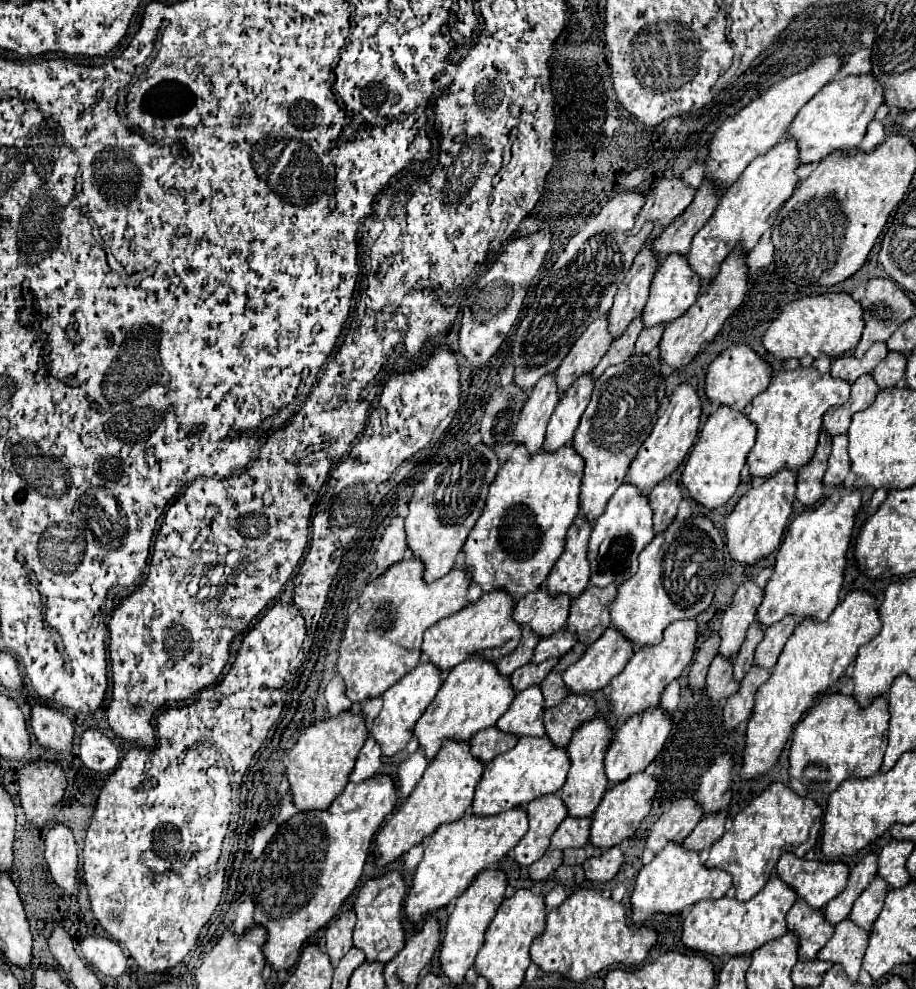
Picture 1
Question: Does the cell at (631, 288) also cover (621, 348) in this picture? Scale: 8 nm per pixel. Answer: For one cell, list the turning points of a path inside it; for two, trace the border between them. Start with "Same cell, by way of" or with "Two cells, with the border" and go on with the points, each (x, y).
Two cells, with the border (615, 338), (622, 336), (622, 333), (626, 332), (628, 325), (638, 315), (642, 314)

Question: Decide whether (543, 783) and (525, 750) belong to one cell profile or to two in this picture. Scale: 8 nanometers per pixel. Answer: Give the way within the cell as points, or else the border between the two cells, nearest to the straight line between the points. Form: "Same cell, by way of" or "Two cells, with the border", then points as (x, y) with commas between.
Same cell, by way of (533, 769)

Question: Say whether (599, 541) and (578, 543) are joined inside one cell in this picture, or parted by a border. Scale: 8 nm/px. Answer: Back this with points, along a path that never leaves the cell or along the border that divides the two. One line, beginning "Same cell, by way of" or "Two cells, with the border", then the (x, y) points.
Two cells, with the border (589, 584), (591, 571), (589, 561), (587, 560), (587, 550), (589, 549), (589, 538), (593, 531), (592, 523)

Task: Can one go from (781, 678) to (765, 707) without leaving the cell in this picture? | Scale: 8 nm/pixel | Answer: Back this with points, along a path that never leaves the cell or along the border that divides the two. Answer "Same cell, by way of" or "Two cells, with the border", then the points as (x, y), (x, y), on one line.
Same cell, by way of (775, 693)

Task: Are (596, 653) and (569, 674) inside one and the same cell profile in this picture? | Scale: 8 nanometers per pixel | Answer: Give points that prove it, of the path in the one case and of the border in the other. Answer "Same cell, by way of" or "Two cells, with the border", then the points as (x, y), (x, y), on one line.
Same cell, by way of (583, 665)

